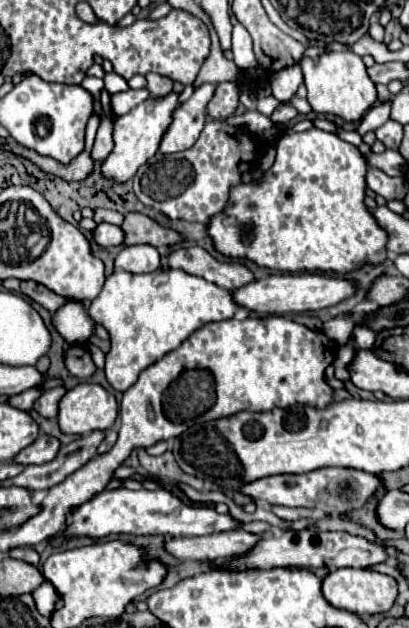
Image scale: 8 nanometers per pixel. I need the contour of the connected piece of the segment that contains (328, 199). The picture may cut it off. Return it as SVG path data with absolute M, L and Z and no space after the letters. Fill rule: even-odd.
M318 128L284 134L276 150L272 168L256 184L230 188L226 212L212 216L206 224L214 250L228 258L246 258L260 268L290 274L348 274L364 264L382 264L388 256L388 236L364 204L368 162L362 152ZM226 224L238 228L226 230Z

